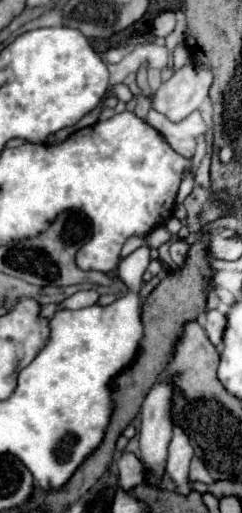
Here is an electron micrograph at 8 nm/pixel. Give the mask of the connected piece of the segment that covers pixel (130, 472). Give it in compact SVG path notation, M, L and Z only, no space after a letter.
M124 451L122 457L118 459L118 469L120 469L120 487L134 487L144 481L144 465L134 453Z

